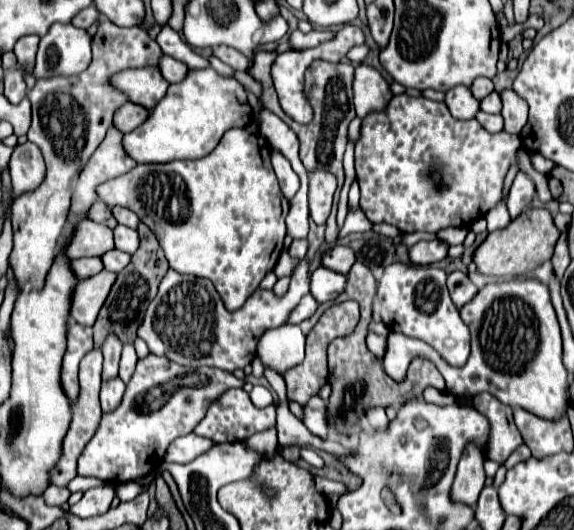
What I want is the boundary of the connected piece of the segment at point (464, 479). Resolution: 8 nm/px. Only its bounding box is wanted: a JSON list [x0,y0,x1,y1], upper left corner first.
[452,442,486,506]

